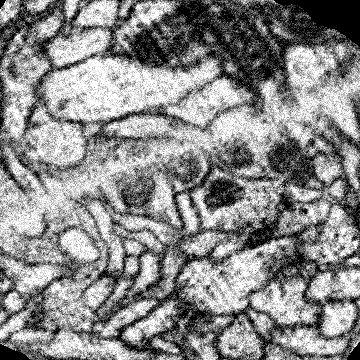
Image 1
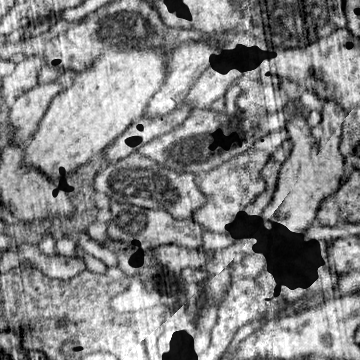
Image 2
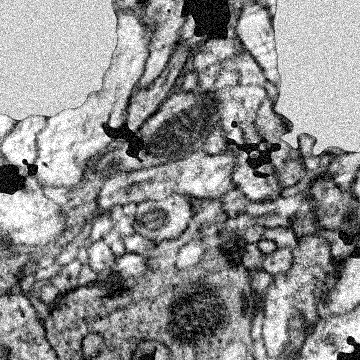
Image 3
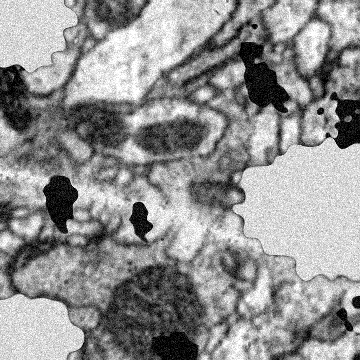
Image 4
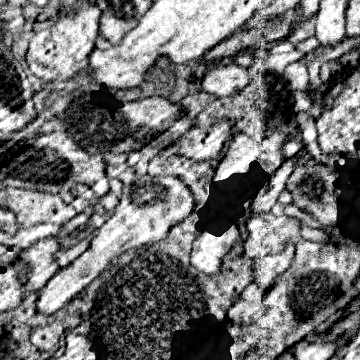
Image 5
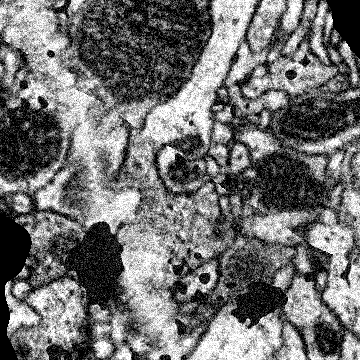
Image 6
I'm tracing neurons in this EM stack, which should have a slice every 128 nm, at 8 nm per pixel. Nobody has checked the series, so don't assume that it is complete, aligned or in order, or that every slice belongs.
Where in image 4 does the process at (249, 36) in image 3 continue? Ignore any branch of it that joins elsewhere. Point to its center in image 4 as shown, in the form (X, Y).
(312, 45)

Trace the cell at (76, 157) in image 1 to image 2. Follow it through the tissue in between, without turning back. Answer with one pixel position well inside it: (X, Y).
(27, 191)

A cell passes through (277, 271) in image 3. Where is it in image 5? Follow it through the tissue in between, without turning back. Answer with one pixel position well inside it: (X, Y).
(251, 305)

